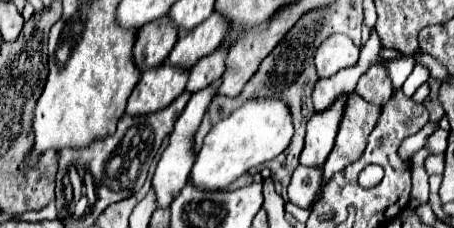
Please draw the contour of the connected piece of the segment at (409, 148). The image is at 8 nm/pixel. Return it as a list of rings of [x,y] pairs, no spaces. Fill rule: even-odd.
[[[428,122],[416,134],[407,137],[399,148],[399,156],[403,160],[411,159],[414,153],[425,145],[427,137],[433,133],[436,127],[437,124]]]

